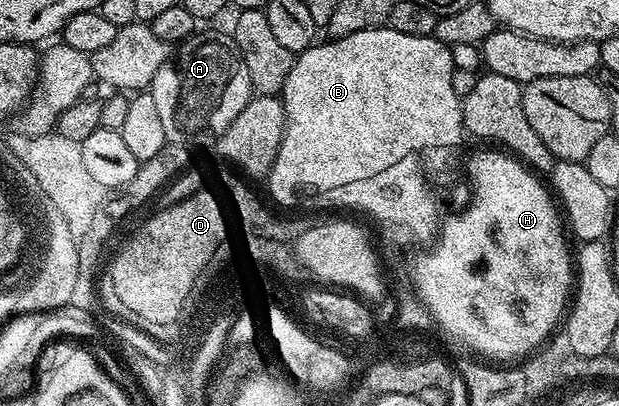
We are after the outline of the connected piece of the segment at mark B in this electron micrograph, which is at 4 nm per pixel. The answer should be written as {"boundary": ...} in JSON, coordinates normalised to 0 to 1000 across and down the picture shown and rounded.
{"boundary":[[[627,64],[580,74],[574,84],[532,94],[527,101],[527,108],[507,106],[506,116],[485,131],[470,163],[470,182],[464,182],[457,229],[460,328],[457,350],[451,360],[451,379],[431,436],[443,505],[467,502],[472,493],[475,500],[485,485],[493,453],[512,453],[512,463],[532,463],[532,453],[557,453],[557,443],[577,443],[577,433],[596,433],[596,424],[609,424],[609,414],[622,414],[622,404],[635,404],[635,394],[641,394],[641,384],[654,384],[654,374],[661,374],[661,365],[680,365],[680,355],[732,355],[732,345],[748,345],[746,239],[738,236],[735,212],[729,212],[733,163],[727,111],[708,99],[701,86],[645,84],[645,74]]]}

